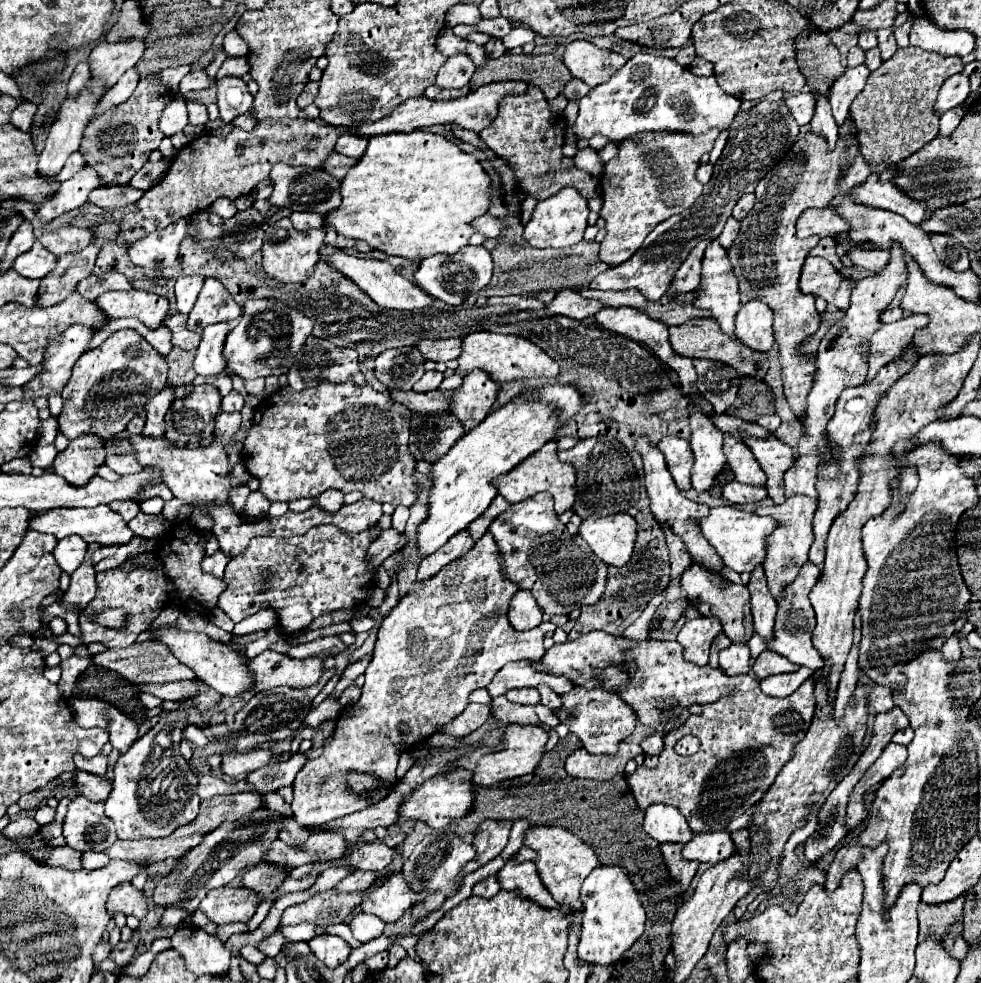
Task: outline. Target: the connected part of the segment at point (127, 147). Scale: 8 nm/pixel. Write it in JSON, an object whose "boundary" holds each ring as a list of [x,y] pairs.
{"boundary":[[[150,72],[140,78],[134,94],[118,104],[116,108],[106,110],[104,114],[96,116],[90,120],[90,124],[84,128],[84,138],[80,144],[80,152],[84,154],[86,164],[96,166],[104,158],[120,158],[132,152],[142,152],[146,158],[150,156],[152,150],[158,150],[164,132],[158,128],[158,120],[164,112],[164,108],[174,100],[170,90],[158,80],[156,72]]]}

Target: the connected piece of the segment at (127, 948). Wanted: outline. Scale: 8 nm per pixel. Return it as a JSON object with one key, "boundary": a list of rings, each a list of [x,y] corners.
{"boundary":[[[132,942],[118,944],[118,946],[110,952],[110,958],[112,958],[118,966],[126,966],[126,964],[132,960],[132,950],[136,950],[136,946],[134,946]]]}

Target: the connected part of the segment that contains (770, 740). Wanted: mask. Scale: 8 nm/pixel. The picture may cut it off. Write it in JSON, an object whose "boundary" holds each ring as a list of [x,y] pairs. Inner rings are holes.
{"boundary":[[[808,678],[788,698],[776,700],[772,696],[764,696],[760,688],[756,688],[750,692],[734,692],[732,696],[724,696],[724,700],[718,700],[716,704],[706,704],[702,708],[704,710],[700,716],[690,716],[682,728],[670,732],[664,738],[664,750],[660,754],[660,762],[656,768],[648,770],[640,766],[634,774],[628,776],[628,786],[634,788],[634,798],[640,808],[646,810],[656,802],[662,802],[662,804],[676,806],[686,820],[700,816],[702,828],[692,828],[694,834],[726,830],[726,826],[734,818],[738,818],[740,814],[744,814],[748,808],[752,808],[756,802],[762,800],[764,792],[772,786],[772,780],[776,780],[780,768],[792,758],[794,746],[806,736],[810,728],[814,708],[816,708],[814,680]],[[686,734],[692,734],[700,740],[700,750],[692,756],[680,756],[674,750],[676,742]]]}

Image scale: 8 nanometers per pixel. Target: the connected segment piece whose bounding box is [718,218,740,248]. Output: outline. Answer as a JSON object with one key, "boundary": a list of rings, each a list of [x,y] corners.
{"boundary":[[[730,218],[730,220],[726,222],[726,226],[724,226],[724,232],[718,236],[720,242],[724,244],[724,248],[728,248],[728,244],[730,244],[730,246],[734,244],[732,240],[736,240],[738,232],[740,232],[740,222],[738,222],[736,218]]]}

